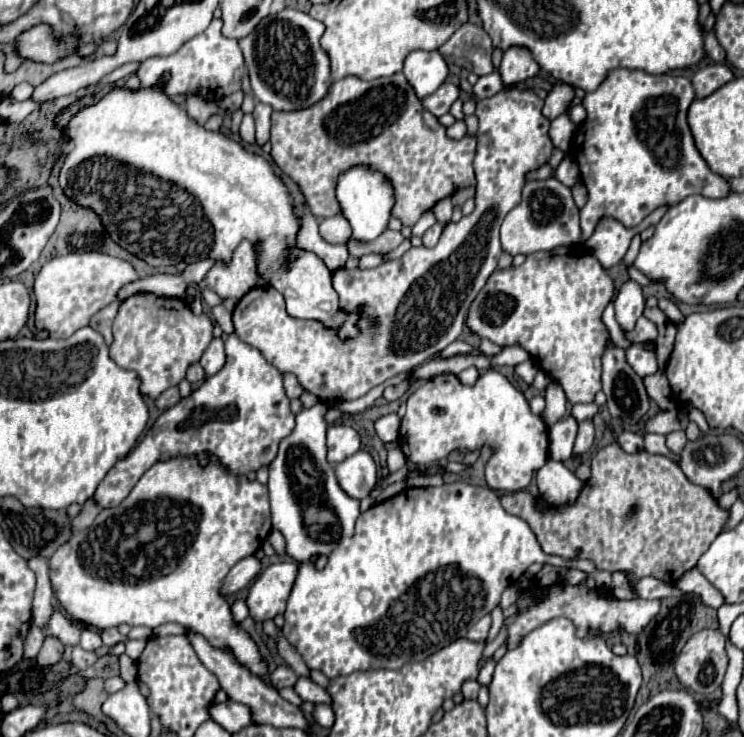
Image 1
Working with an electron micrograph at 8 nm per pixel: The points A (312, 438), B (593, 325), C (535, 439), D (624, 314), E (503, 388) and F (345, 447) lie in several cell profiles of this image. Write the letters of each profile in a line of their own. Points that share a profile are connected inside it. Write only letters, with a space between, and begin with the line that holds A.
A
B
C E
D
F

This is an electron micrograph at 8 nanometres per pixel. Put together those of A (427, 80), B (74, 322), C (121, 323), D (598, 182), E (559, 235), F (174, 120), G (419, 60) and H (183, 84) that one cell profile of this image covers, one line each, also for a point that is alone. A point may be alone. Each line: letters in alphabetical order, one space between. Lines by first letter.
A G
B
C
D
E
F
H

